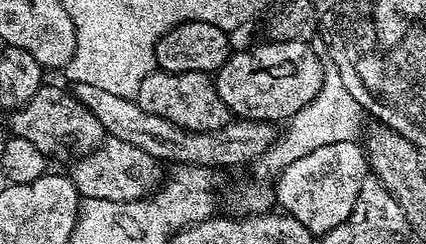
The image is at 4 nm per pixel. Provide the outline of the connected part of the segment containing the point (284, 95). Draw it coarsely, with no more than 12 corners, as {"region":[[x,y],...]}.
{"region":[[304,42],[229,53],[214,74],[229,115],[283,123],[318,96]]}

